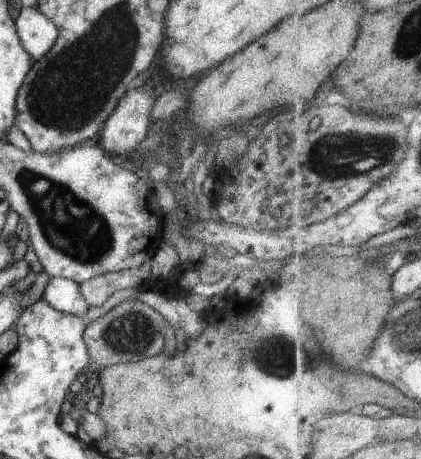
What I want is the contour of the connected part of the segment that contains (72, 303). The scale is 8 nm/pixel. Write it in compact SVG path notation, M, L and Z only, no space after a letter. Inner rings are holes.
M49 277L40 298L51 308L74 317L84 318L87 312L88 304L82 297L78 284L61 277Z

